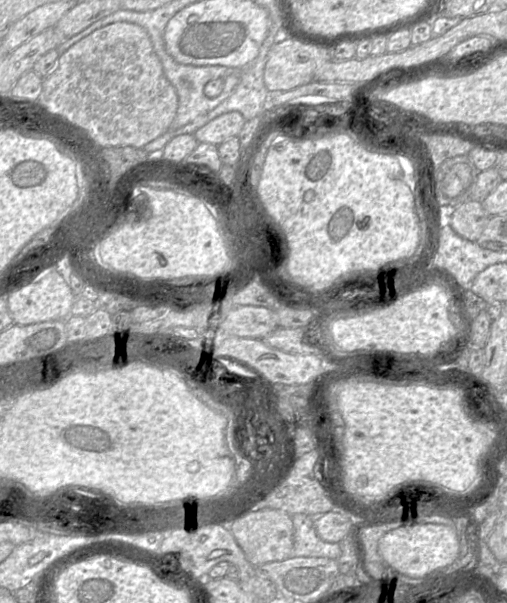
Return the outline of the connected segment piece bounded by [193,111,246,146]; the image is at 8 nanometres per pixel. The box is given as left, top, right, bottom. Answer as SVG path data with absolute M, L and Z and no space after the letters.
M231 111L209 121L193 134L198 143L211 143L218 146L227 139L238 136L245 121L240 112Z

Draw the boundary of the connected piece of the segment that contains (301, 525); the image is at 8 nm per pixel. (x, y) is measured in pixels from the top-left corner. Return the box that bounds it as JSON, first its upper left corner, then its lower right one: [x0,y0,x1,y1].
[291,514,341,560]

